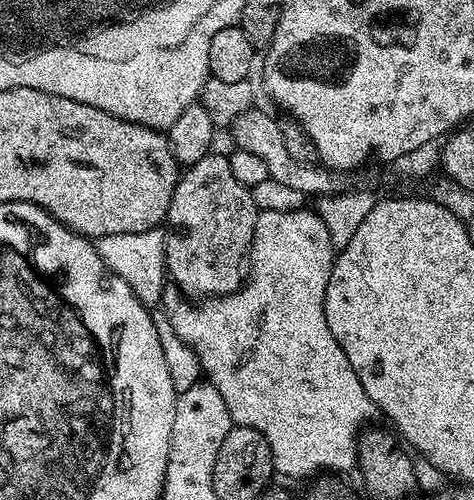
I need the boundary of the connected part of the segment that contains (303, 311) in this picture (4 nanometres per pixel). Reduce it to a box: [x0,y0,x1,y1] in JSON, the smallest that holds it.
[162,207,378,478]

